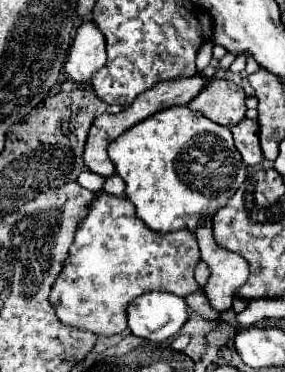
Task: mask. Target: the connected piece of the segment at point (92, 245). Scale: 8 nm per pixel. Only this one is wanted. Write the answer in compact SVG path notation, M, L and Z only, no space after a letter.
M105 192L97 194L97 200L91 204L85 220L79 224L75 232L75 240L69 248L69 258L65 260L59 280L55 282L49 296L63 324L95 332L99 336L121 334L127 328L127 304L143 292L157 290L185 298L197 288L197 282L193 278L193 270L199 262L199 248L195 236L189 230L157 234L151 228L147 228L137 216L127 216L127 204L119 204L119 200L125 200L125 197L117 198Z

